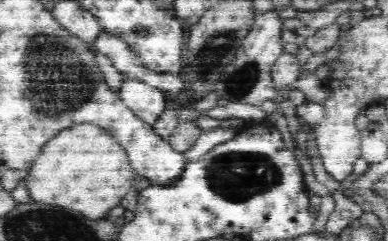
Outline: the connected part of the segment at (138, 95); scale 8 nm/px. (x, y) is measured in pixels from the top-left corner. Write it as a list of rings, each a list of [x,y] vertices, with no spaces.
[[[125,77],[118,91],[122,103],[149,125],[155,124],[168,111],[164,93],[144,81]]]

